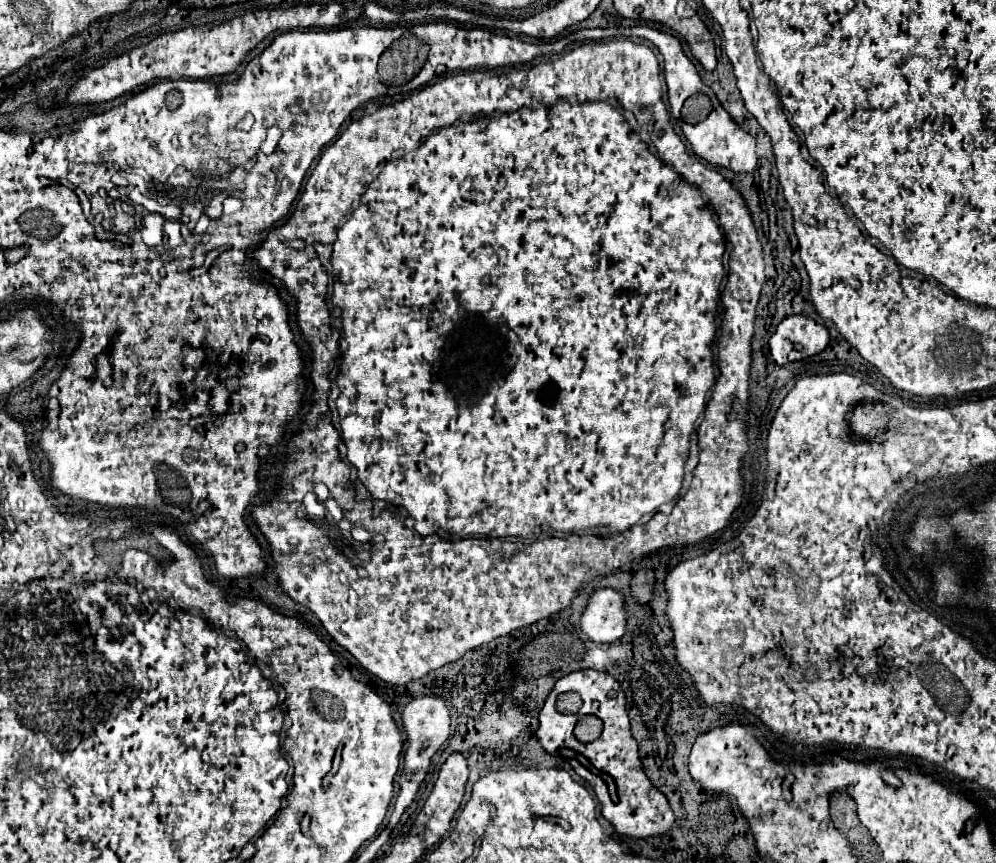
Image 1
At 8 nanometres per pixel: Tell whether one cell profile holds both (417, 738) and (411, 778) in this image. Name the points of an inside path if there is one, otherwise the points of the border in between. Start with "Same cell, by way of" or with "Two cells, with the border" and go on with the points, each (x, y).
Same cell, by way of (408, 774)

